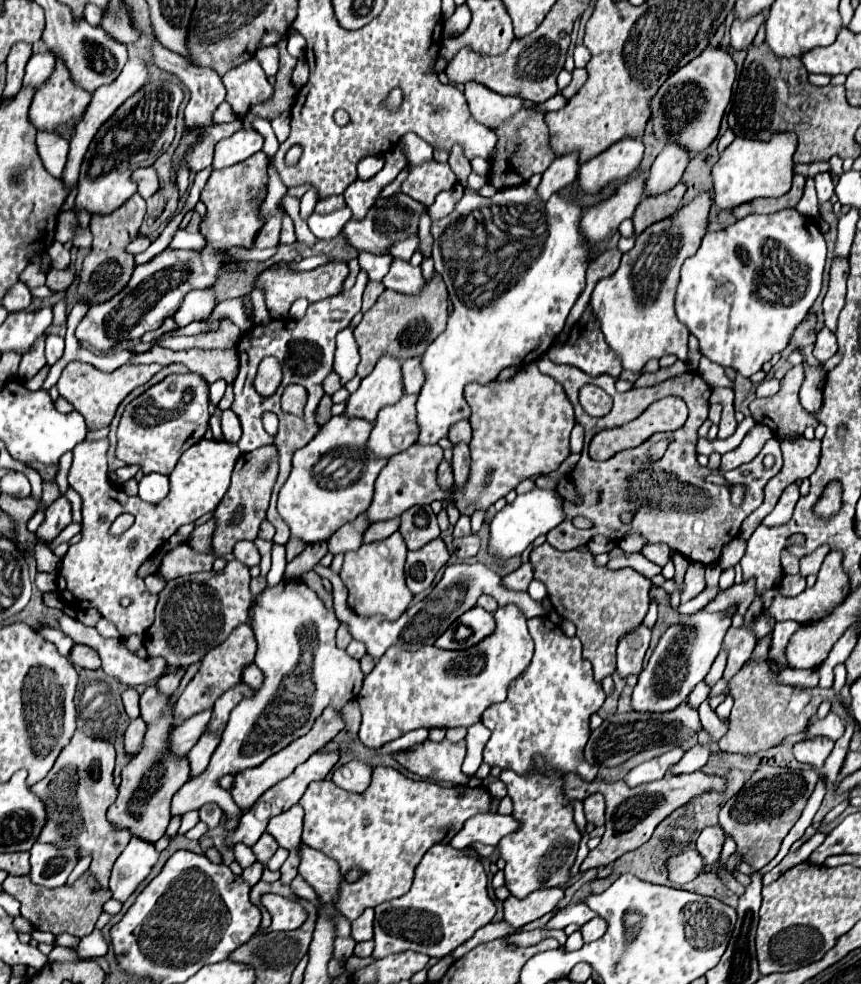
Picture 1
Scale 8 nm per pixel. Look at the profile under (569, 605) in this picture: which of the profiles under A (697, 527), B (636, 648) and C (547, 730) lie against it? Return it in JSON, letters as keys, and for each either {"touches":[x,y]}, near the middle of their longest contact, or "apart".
{"A":{"touches":[559,549]},"B":{"touches":[618,640]},"C":{"touches":[588,659]}}

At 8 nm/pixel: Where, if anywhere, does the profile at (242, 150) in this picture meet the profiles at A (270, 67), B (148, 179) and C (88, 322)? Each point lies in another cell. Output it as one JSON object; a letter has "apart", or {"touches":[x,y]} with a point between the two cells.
{"A":"apart","B":"apart","C":{"touches":[238,162]}}

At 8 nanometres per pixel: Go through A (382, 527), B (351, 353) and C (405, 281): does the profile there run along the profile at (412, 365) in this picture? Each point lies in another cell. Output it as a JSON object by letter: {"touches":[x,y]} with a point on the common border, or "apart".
{"A":"apart","B":"apart","C":"apart"}

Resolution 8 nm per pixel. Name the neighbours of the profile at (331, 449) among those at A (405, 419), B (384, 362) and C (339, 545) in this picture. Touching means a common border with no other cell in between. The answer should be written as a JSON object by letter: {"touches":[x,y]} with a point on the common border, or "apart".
{"A":{"touches":[370,449]},"B":{"touches":[358,417]},"C":{"touches":[345,523]}}

